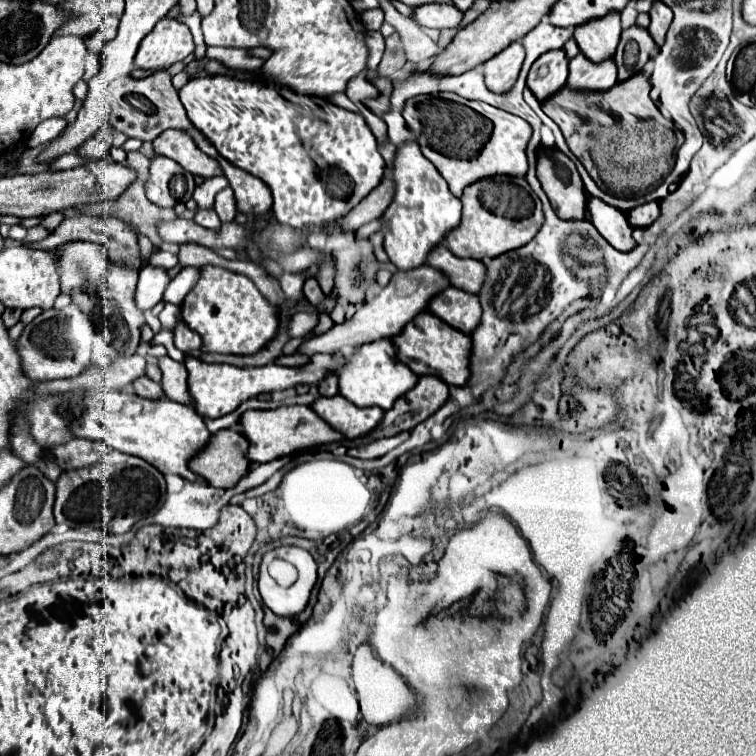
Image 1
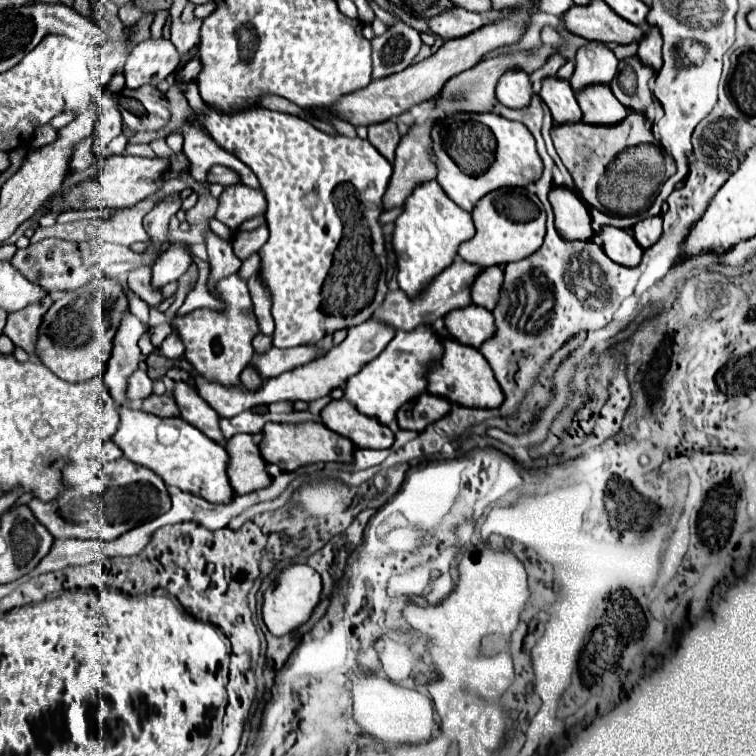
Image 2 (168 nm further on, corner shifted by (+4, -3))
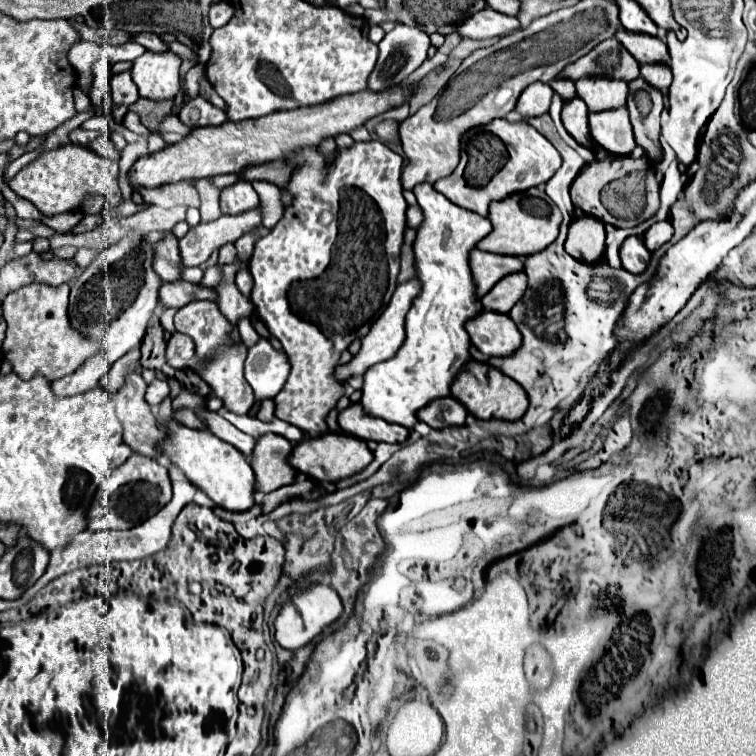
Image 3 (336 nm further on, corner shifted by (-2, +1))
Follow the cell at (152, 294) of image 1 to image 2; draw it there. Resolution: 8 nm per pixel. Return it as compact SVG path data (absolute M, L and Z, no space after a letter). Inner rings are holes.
M173 244L167 252L163 252L151 266L153 288L161 290L165 284L179 280L179 276L191 264L191 256L183 244Z

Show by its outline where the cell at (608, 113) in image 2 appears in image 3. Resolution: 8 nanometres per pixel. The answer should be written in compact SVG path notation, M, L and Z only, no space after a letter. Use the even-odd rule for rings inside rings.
M627 108L589 114L589 128L595 144L611 154L629 156L635 148Z

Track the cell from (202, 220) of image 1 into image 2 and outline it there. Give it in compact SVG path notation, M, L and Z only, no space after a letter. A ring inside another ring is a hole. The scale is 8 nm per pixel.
M205 230L205 244L207 244L207 254L209 254L209 266L211 266L211 276L209 276L209 292L217 284L217 280L235 274L241 268L241 260L233 254L233 246L229 240L217 236L213 230Z

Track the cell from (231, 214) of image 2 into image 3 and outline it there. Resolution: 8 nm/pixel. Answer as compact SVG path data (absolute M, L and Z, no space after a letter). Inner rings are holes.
M241 180L233 186L221 190L221 212L223 214L241 214L259 206L259 196L253 190L251 182Z

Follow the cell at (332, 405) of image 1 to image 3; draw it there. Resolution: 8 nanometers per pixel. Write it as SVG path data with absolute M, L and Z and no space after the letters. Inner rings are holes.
M351 404L347 410L339 414L339 426L361 440L373 440L373 442L389 442L389 444L401 444L409 436L409 428L399 424L389 424L381 418L369 416L363 412L361 404Z

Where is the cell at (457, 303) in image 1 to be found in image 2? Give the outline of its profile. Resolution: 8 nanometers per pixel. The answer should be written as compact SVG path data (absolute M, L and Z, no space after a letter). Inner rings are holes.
M471 304L469 308L457 308L457 312L449 312L443 322L457 342L473 348L479 348L495 332L491 312L475 304Z

